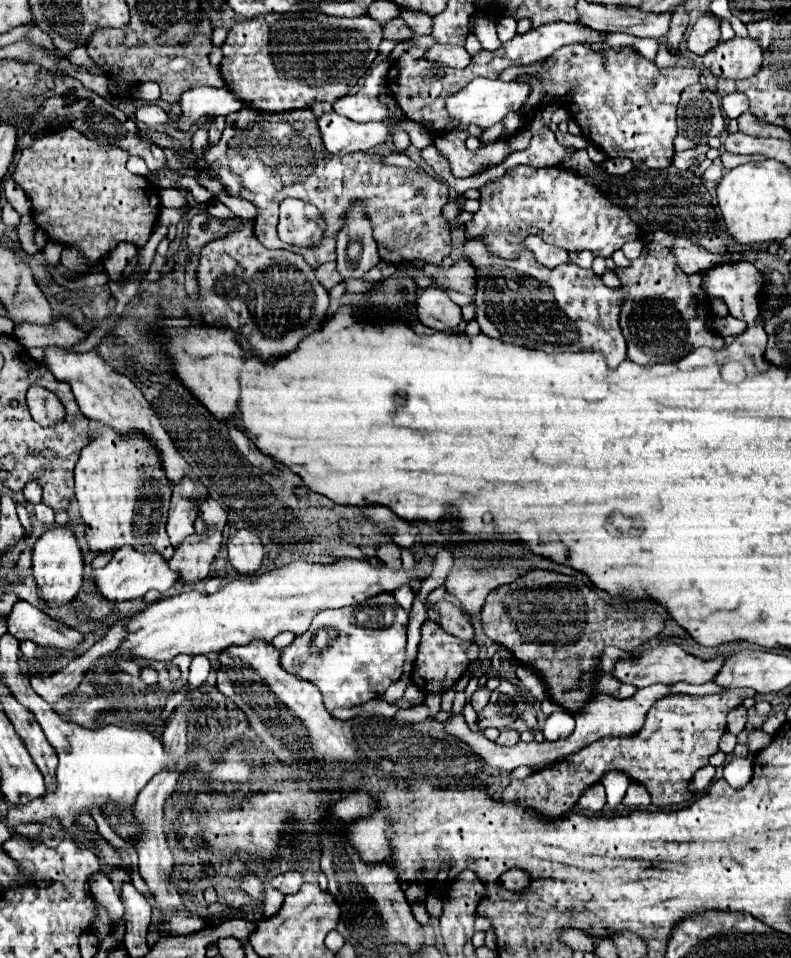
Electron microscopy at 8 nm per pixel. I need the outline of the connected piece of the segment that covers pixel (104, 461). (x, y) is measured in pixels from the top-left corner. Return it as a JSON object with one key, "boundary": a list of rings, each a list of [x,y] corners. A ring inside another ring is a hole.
{"boundary":[[[100,424],[96,436],[80,452],[74,478],[76,500],[92,552],[100,554],[132,544],[138,550],[146,550],[140,546],[152,546],[152,550],[158,550],[166,560],[174,554],[168,534],[164,534],[172,486],[164,476],[160,452],[146,434],[120,434],[112,426]]]}

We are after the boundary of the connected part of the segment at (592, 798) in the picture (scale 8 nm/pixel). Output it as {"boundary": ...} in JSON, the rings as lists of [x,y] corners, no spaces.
{"boundary":[[[598,782],[594,786],[590,786],[582,796],[580,796],[580,810],[582,812],[600,812],[606,804],[606,792],[604,792],[604,786]]]}

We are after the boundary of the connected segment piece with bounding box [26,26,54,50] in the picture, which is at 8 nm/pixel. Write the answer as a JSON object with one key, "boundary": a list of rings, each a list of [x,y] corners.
{"boundary":[[[34,26],[34,28],[26,34],[26,38],[28,38],[32,44],[38,44],[38,46],[42,46],[42,48],[48,48],[48,50],[54,48],[52,38],[50,38],[50,36],[40,28],[40,26]]]}

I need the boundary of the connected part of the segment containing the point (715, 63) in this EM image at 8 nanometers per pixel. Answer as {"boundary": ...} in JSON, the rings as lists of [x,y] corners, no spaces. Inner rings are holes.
{"boundary":[[[736,36],[728,42],[720,42],[702,60],[704,66],[718,78],[744,80],[754,76],[762,68],[762,58],[764,50],[756,40],[752,40],[750,36]]]}

